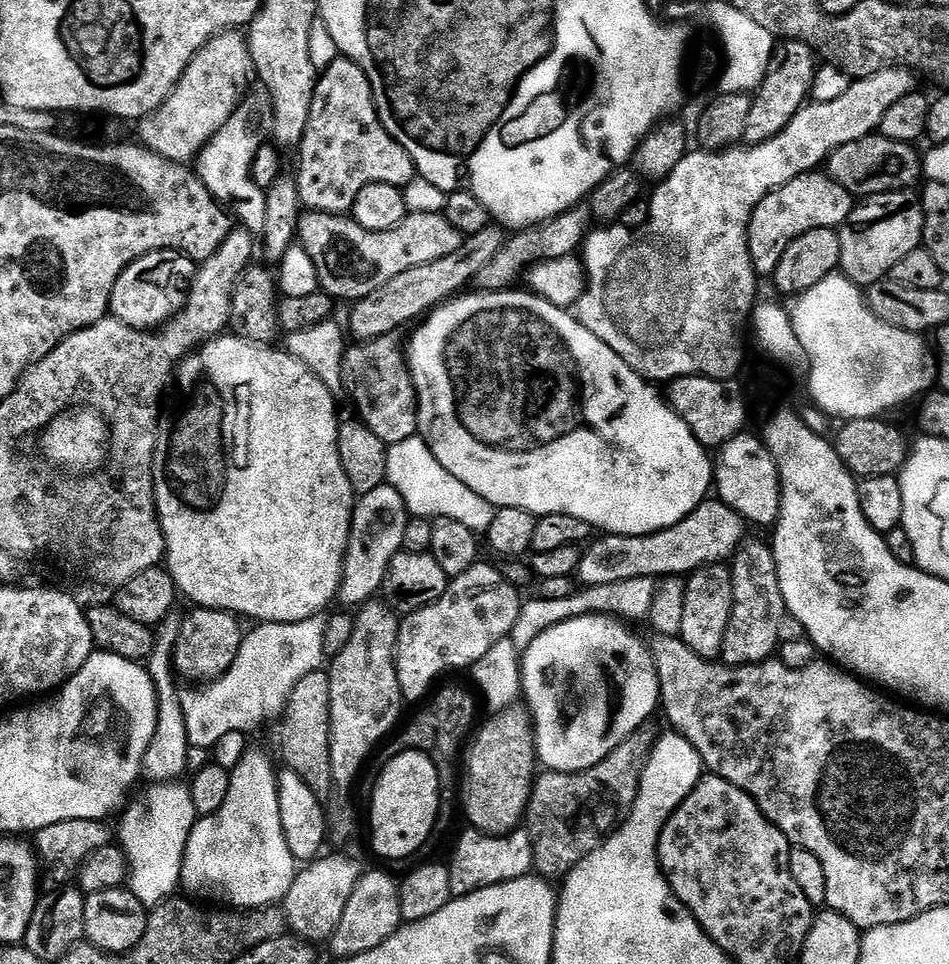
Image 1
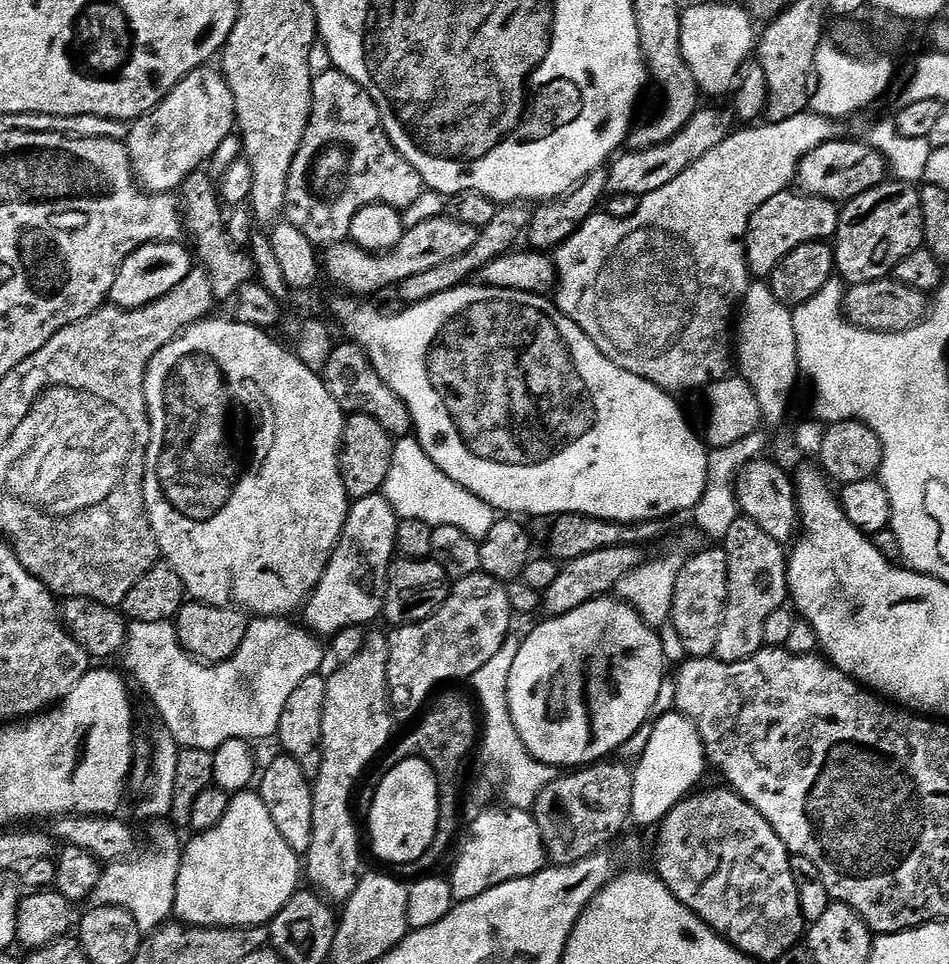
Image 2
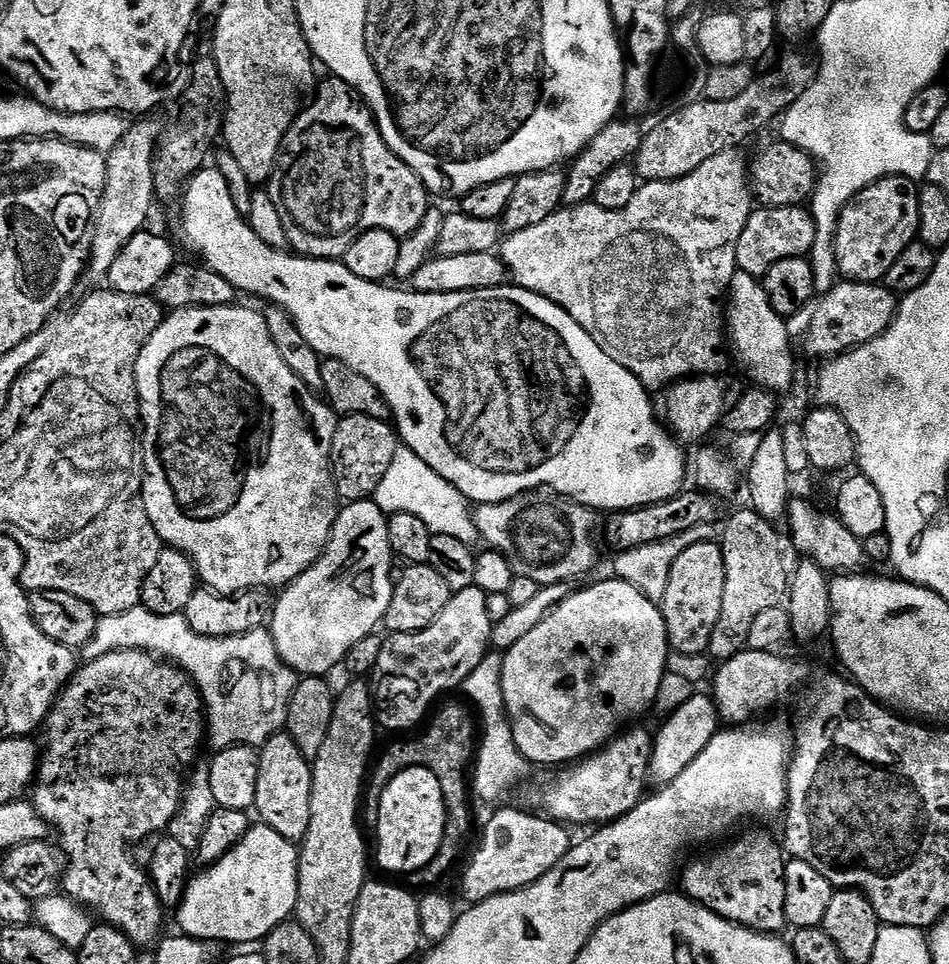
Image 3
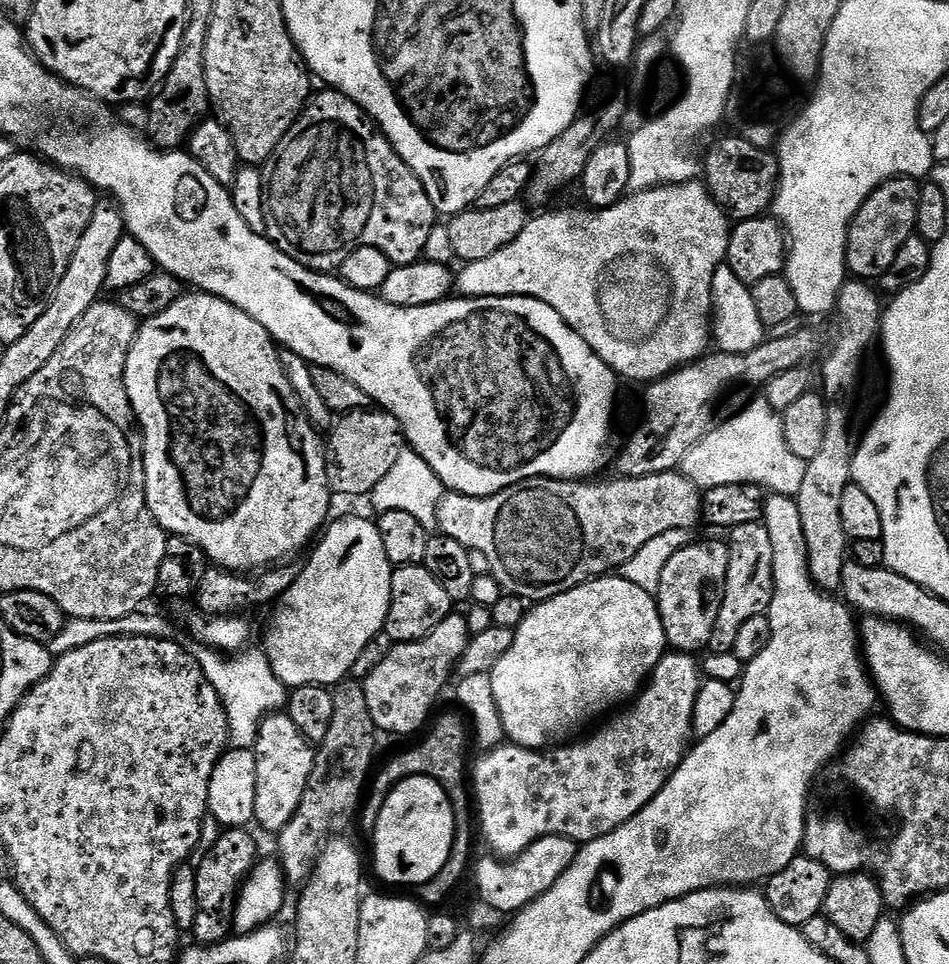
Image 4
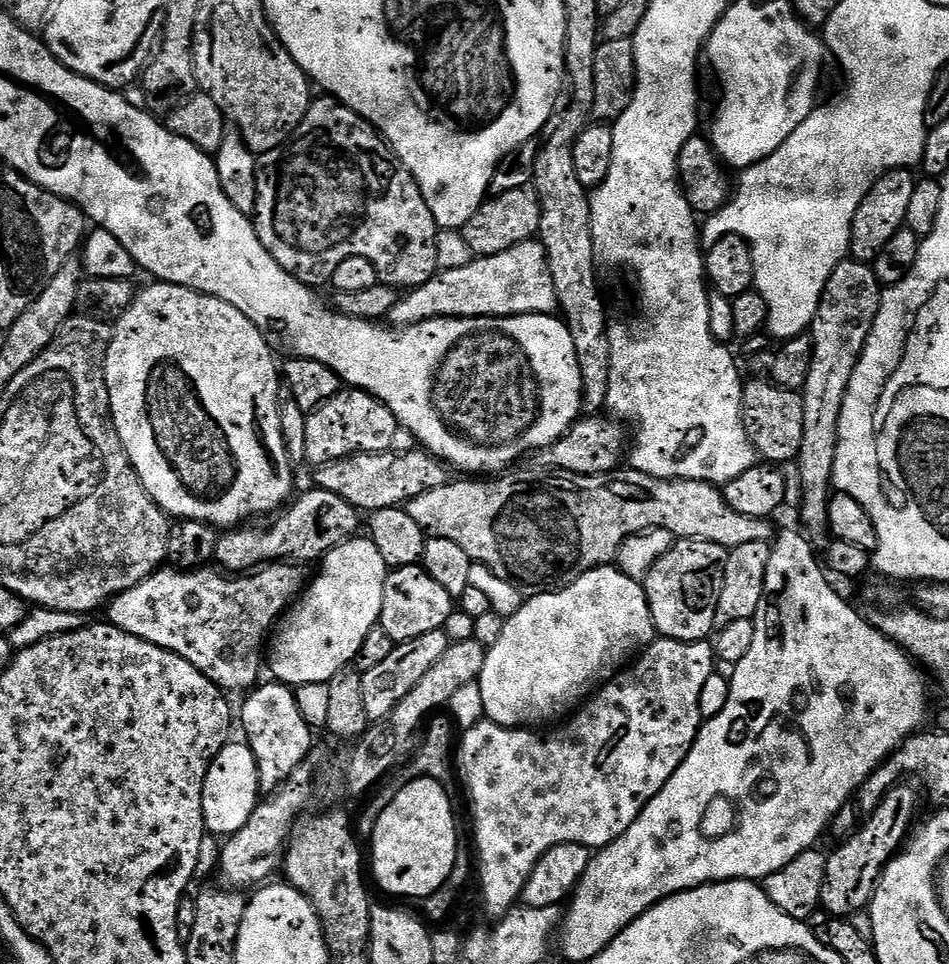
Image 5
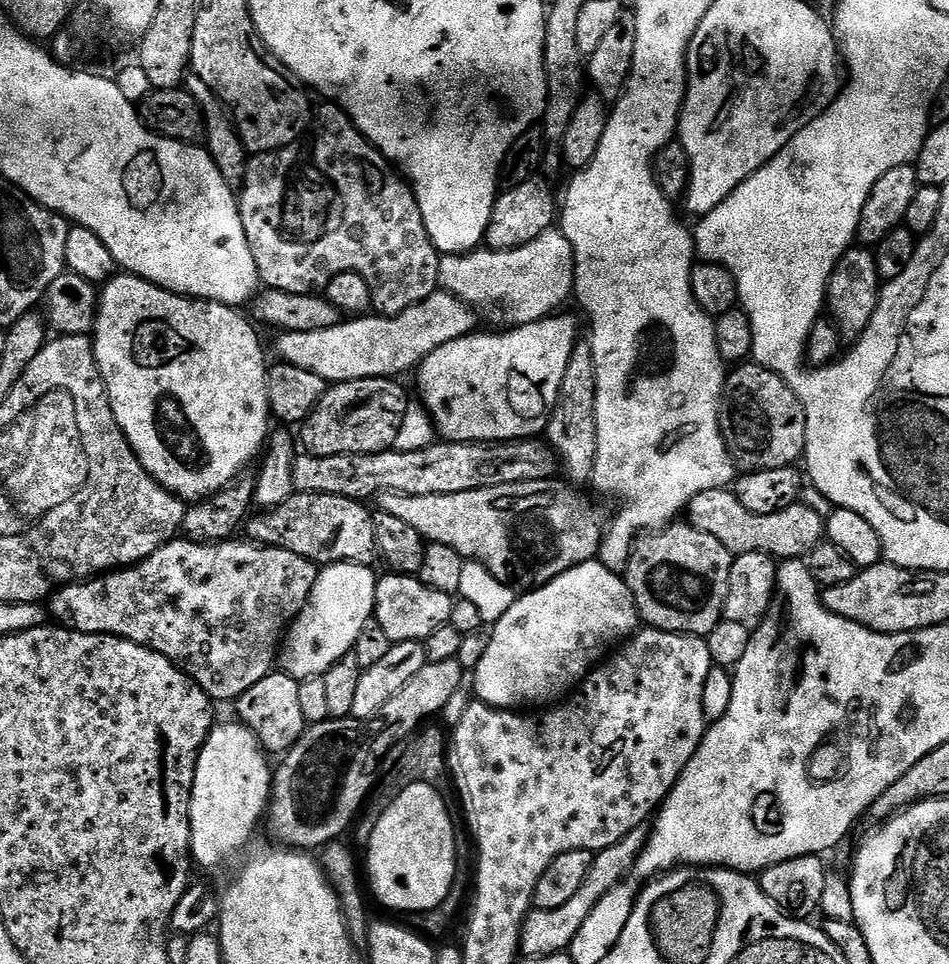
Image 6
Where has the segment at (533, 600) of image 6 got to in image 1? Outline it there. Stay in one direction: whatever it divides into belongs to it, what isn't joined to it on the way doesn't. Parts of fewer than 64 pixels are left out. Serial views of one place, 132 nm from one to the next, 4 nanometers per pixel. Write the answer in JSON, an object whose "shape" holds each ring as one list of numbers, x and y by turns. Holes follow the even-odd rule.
{"shape":[[579,616,573,620,562,622,550,630,546,630,546,634,538,634,538,638,534,638,531,646,523,649,522,667,520,670,522,700,532,718,532,726,536,734,536,755,539,763,545,769,553,772,569,773,585,771,587,768,602,762,627,736,632,736,643,724,647,724,653,719,652,711,655,708,657,711,660,704,660,683,658,682,656,667,652,661,652,653,645,641,643,644,634,633,626,628,629,627,626,627,621,621,611,616]]}

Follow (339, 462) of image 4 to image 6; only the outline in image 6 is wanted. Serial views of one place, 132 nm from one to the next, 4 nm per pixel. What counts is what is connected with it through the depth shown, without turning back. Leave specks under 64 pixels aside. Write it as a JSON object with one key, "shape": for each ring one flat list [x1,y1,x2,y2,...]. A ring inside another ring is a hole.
{"shape":[[387,376,362,378,341,384,332,384,318,402,314,411,305,418,298,432,298,444,309,456,333,456,334,454,374,454,387,452,397,447,402,418,409,415,408,396,395,379]]}

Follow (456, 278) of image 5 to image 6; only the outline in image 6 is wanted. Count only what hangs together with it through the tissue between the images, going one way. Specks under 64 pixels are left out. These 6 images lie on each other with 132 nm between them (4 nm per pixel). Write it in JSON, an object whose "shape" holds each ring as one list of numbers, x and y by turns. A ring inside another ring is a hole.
{"shape":[[437,290,422,302,410,306,410,310,402,310,397,316,381,316,379,314,365,314,355,318,345,319,343,322,330,326,326,330,306,330,305,332,286,332,277,335,276,352,285,364,302,366,302,370,310,370,310,374,318,374,325,382,341,384,362,378,387,376,400,378,403,372,411,373,419,369,420,364,438,346,446,346,446,342,454,342,458,338,469,335,477,327,477,313,471,307,451,296,449,292]]}

